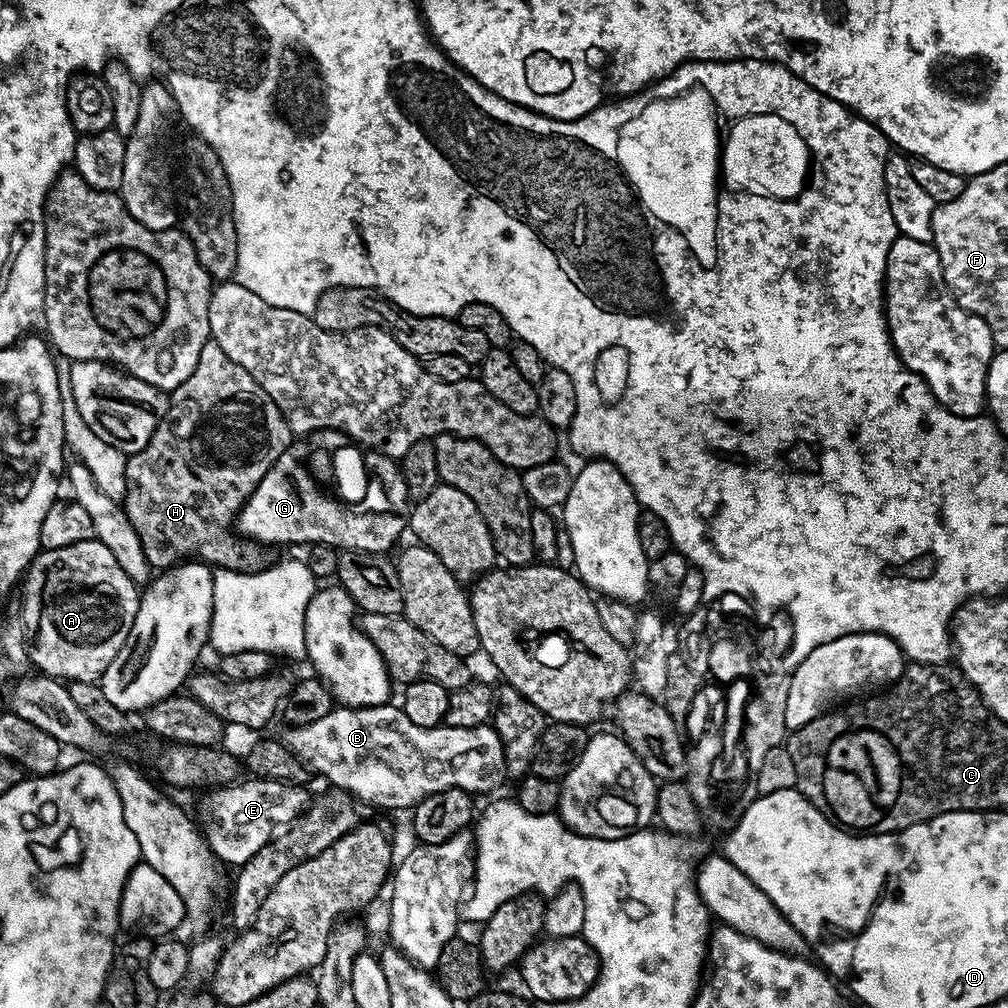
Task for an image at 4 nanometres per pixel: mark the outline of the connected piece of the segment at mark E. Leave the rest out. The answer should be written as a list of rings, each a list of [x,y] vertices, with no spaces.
[[[245,778],[227,786],[217,787],[216,793],[201,810],[200,816],[208,827],[206,843],[213,855],[229,860],[233,866],[245,864],[262,846],[279,836],[285,828],[296,823],[297,816],[303,813],[310,803],[310,795],[295,783],[278,780]]]

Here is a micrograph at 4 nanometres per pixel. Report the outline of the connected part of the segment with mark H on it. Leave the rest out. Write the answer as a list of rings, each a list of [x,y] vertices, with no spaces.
[[[215,342],[202,346],[194,374],[171,393],[168,412],[160,419],[150,442],[146,442],[141,452],[128,456],[128,489],[122,507],[142,542],[149,565],[156,570],[167,570],[195,558],[217,569],[259,569],[261,545],[247,538],[237,538],[230,531],[230,525],[270,466],[278,462],[283,452],[289,451],[291,440],[294,440],[294,433],[282,410],[278,410],[270,394],[258,386],[256,379],[230,359],[222,346]]]

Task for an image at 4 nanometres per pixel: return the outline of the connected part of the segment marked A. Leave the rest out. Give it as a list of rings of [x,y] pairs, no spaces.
[[[95,539],[74,542],[61,548],[45,548],[37,552],[22,577],[23,588],[24,601],[20,604],[19,619],[28,630],[32,630],[36,624],[36,637],[33,640],[31,637],[28,648],[31,667],[58,681],[97,683],[104,675],[106,666],[114,662],[114,654],[122,650],[130,634],[130,626],[134,626],[142,595],[137,581],[131,580],[126,570],[118,566],[118,558],[114,558],[110,549]]]

